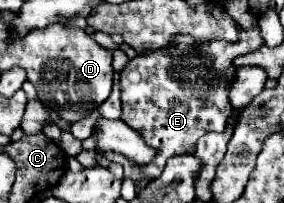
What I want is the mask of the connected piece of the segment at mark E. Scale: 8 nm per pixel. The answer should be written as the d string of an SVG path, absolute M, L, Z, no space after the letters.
M257 27L239 29L239 41L229 43L197 41L191 37L175 37L169 49L141 53L131 59L121 71L121 119L137 129L145 141L157 149L155 159L149 165L141 165L147 179L161 175L169 157L193 153L193 145L209 131L223 131L233 111L227 99L227 85L235 75L231 61L237 55L251 53L263 45Z

